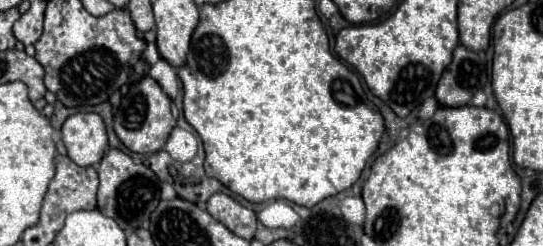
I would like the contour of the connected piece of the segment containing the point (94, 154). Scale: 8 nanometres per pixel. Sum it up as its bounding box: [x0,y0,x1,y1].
[61,113,107,167]

